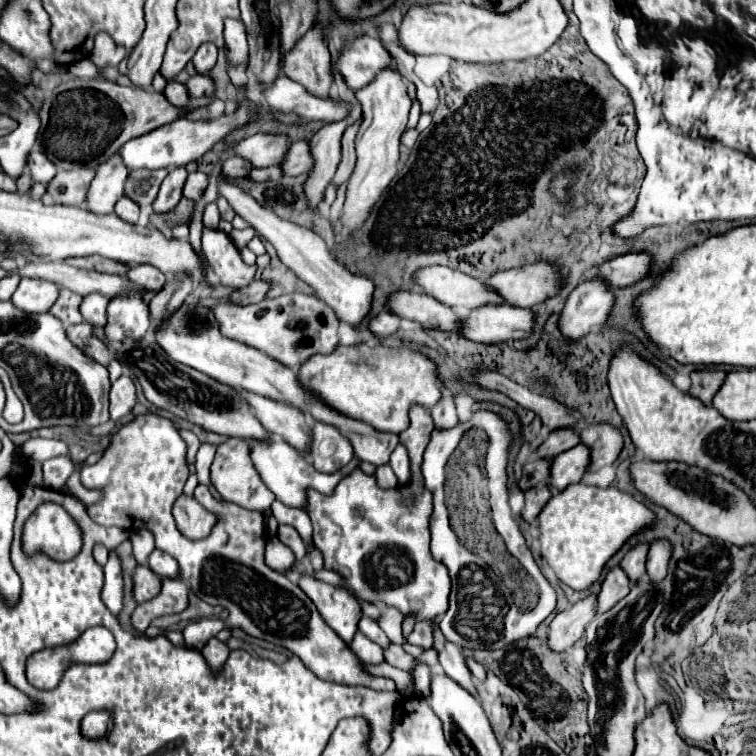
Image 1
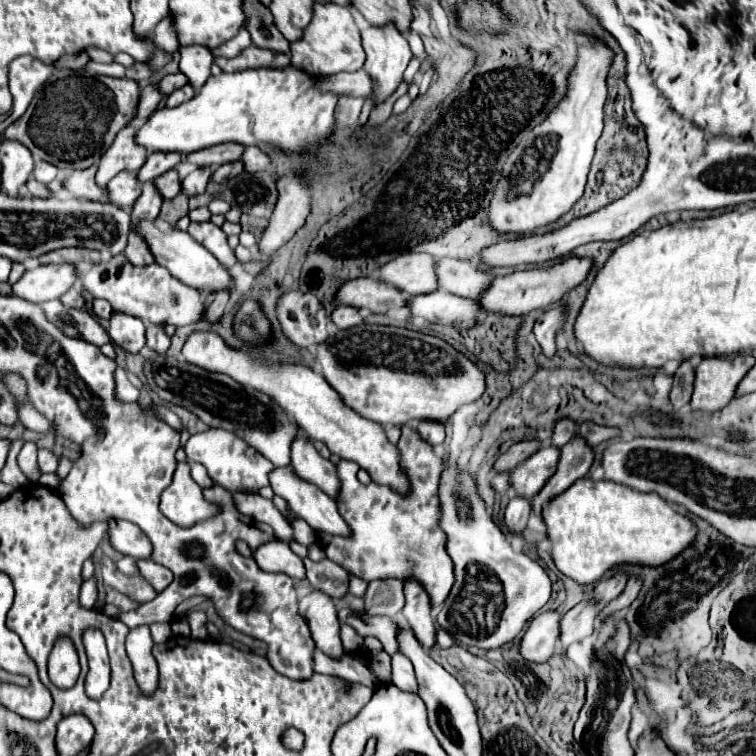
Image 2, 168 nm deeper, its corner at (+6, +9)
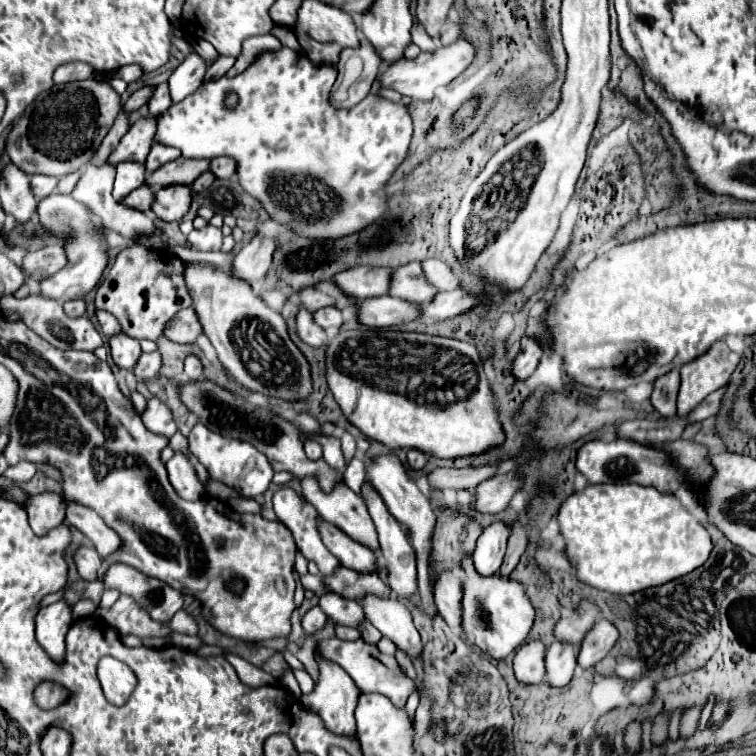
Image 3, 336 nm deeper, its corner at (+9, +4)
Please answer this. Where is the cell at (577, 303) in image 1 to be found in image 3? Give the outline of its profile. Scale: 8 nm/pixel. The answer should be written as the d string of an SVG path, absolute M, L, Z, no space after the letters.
M522 338L520 340L520 352L512 360L510 374L516 380L526 380L536 370L540 356L542 356L542 346L534 338Z

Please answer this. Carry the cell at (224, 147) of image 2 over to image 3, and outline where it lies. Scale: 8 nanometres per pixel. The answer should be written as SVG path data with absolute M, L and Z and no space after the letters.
M178 158L164 168L158 168L156 172L148 174L146 184L152 188L162 188L168 184L192 184L202 172L208 170L208 160L194 160L194 158Z

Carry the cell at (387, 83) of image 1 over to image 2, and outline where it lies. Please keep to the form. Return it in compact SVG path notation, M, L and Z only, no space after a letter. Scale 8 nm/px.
M387 25L387 27L365 27L361 31L361 37L363 37L363 49L367 53L363 69L375 79L375 91L369 97L373 101L373 107L379 107L403 83L403 71L405 71L405 67L411 61L411 49L407 45L407 39L393 25Z

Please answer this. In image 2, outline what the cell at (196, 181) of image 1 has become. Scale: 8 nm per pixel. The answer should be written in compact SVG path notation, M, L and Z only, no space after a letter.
M171 169L171 171L167 171L165 175L157 177L157 179L155 179L155 185L157 185L157 189L161 191L161 195L163 195L165 199L173 199L173 197L177 197L177 195L181 193L179 179L181 179L181 177L179 177L177 169Z

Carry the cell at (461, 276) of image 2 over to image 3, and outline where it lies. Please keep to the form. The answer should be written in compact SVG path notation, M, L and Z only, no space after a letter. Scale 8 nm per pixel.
M408 262L392 270L392 286L388 294L412 304L428 304L428 300L436 294L436 288L424 280L418 262Z

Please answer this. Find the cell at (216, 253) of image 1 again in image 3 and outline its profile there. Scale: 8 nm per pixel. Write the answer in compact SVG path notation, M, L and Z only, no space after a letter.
M206 226L202 230L192 230L188 234L188 242L202 252L218 252L222 248L222 232L220 228Z

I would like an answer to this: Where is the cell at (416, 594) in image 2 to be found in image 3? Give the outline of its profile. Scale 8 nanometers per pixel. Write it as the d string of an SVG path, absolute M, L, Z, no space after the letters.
M368 480L362 484L362 492L360 496L364 498L368 512L374 520L374 526L378 530L378 540L380 540L380 554L384 560L388 560L388 584L390 588L396 592L396 596L400 598L412 598L412 594L416 592L416 554L414 548L410 546L404 530L400 528L400 524L394 520L394 516L388 512L386 504L380 500L380 494L368 484Z

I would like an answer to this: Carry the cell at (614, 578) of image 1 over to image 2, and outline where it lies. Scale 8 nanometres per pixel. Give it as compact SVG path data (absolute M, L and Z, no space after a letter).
M583 599L575 607L571 607L567 613L563 613L563 617L561 617L561 637L559 637L559 645L561 645L563 651L571 643L577 643L583 637L593 633L593 623L599 615L597 613L599 609L603 609L603 607L591 607L591 603L587 603L587 599Z

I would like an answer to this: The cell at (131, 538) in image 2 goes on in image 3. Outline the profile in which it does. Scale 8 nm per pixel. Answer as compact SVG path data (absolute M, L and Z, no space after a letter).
M66 500L66 518L64 520L70 526L78 528L86 538L90 538L102 558L112 554L120 546L118 534L112 528L108 528L104 524L104 520L92 508Z

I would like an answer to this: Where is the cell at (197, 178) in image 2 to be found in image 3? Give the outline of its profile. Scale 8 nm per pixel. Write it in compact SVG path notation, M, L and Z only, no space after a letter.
M184 184L166 186L166 188L156 190L152 212L156 214L158 220L164 220L164 222L176 220L178 222L188 212L190 200L192 200L190 186L184 186Z

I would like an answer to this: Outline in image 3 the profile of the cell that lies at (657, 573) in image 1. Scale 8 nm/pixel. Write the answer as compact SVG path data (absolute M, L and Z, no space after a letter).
M598 620L580 646L578 664L582 668L592 668L594 664L598 664L610 652L616 638L618 638L616 628L612 628L608 620Z

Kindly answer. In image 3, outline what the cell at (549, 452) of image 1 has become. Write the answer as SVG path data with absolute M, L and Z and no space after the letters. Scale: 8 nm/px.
M492 466L482 468L434 468L428 472L428 484L436 490L472 490L496 472Z

